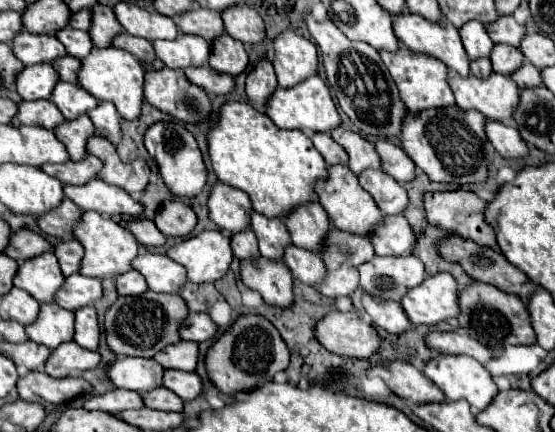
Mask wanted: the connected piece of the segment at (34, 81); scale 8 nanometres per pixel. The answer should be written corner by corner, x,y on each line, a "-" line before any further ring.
48,63
24,67
16,75
16,91
22,99
50,99
56,83
58,73

